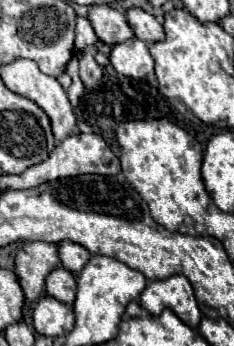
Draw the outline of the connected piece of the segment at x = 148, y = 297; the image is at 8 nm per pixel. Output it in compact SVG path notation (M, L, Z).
M180 274L164 278L164 280L148 282L144 292L140 294L140 306L154 318L164 308L170 308L190 328L198 328L198 324L202 320L192 286L190 286L188 278L180 276Z

